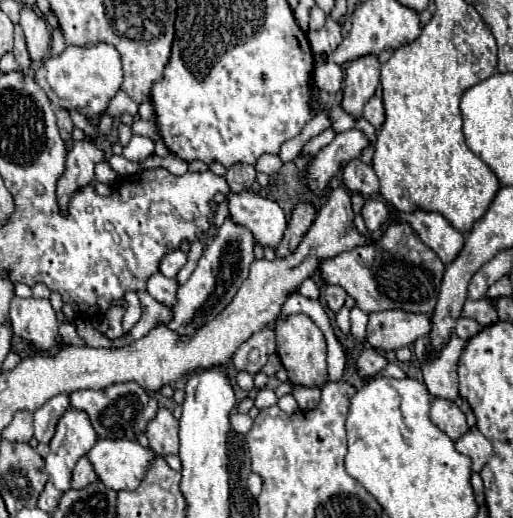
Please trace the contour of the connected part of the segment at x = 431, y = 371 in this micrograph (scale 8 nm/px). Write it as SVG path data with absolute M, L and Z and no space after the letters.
M452 335L444 345L440 355L422 365L424 383L434 397L442 397L448 401L458 399L458 359L466 347L466 341L458 335Z

